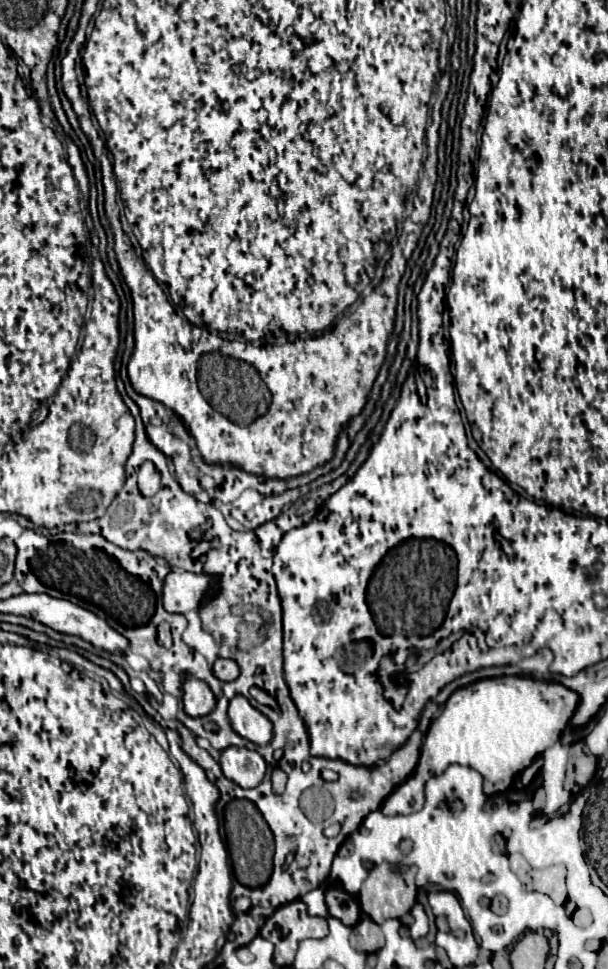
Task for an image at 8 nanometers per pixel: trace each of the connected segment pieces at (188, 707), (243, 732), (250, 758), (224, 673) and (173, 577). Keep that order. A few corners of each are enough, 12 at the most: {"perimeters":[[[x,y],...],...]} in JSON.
{"perimeters":[[[204,681],[182,683],[182,703],[190,717],[212,711],[216,697]],[[246,697],[228,705],[232,729],[256,745],[272,739],[270,719]],[[226,747],[218,763],[236,785],[256,787],[266,761],[246,747]],[[216,659],[212,671],[222,682],[240,675],[236,661]],[[172,569],[164,609],[188,613],[216,591],[208,575]]]}

